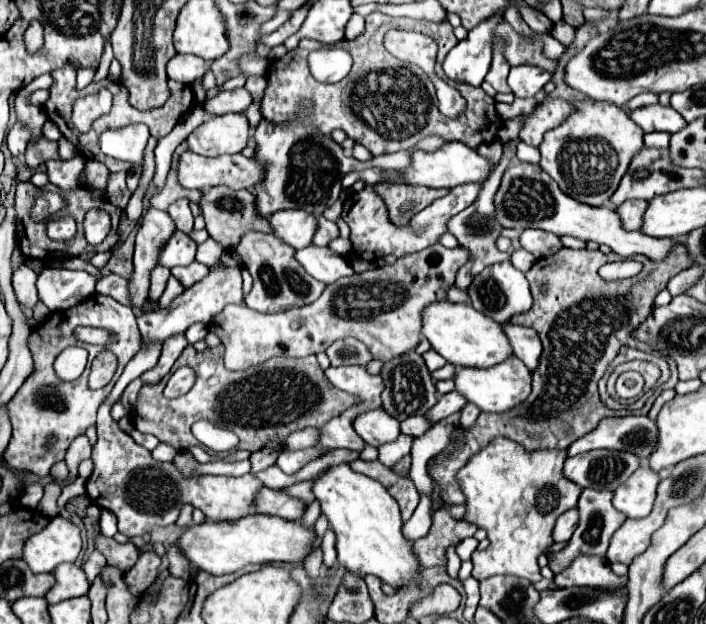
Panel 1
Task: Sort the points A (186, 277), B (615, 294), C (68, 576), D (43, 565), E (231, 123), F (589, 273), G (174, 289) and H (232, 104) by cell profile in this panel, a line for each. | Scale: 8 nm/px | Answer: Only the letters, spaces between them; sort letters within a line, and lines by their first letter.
A
B F
C
D
E
G
H

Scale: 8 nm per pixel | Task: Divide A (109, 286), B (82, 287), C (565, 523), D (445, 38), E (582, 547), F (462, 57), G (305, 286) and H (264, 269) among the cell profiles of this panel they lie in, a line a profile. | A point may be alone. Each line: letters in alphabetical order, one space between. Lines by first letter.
A
B
C
D
E
F
G H

